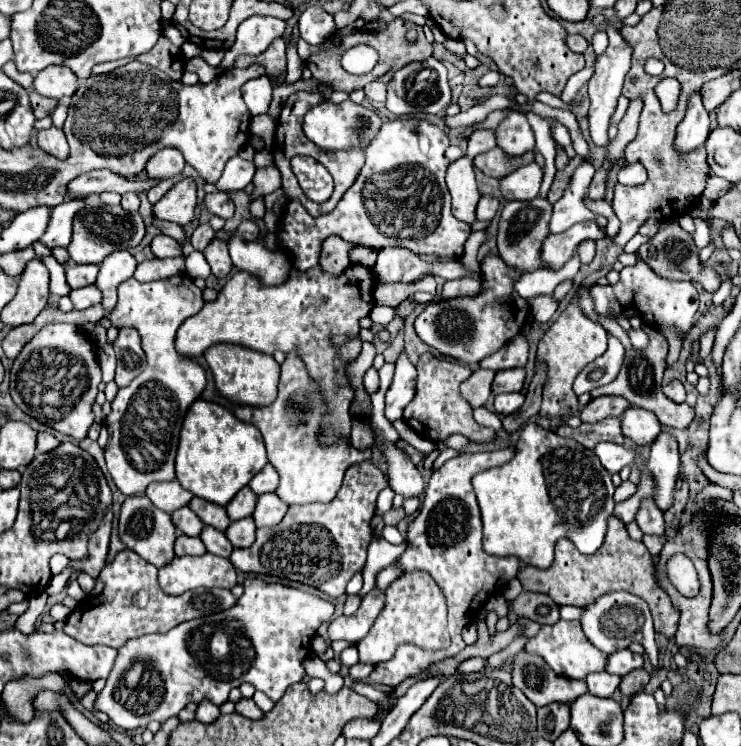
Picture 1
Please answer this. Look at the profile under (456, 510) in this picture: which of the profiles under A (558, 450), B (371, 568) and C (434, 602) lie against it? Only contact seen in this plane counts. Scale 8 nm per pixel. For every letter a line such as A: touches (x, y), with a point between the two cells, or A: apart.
A: touches (480, 513)
B: touches (405, 548)
C: touches (430, 576)

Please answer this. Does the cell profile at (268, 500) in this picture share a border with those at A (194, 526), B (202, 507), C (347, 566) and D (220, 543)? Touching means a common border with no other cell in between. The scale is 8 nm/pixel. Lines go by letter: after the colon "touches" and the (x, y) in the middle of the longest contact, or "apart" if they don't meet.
A: apart
B: apart
C: touches (276, 523)
D: apart

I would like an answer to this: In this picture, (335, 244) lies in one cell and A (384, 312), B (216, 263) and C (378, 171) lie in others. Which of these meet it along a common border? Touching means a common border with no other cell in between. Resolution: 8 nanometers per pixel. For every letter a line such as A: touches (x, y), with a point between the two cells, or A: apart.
A: apart
B: apart
C: touches (332, 235)

